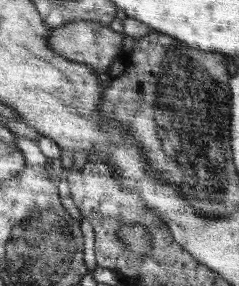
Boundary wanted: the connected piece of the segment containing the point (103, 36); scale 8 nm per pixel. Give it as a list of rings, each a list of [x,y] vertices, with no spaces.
[[[90,21],[72,22],[54,30],[50,30],[50,46],[64,58],[87,64],[97,73],[104,73],[111,66],[113,60],[120,56],[125,35],[114,32],[109,26]]]

